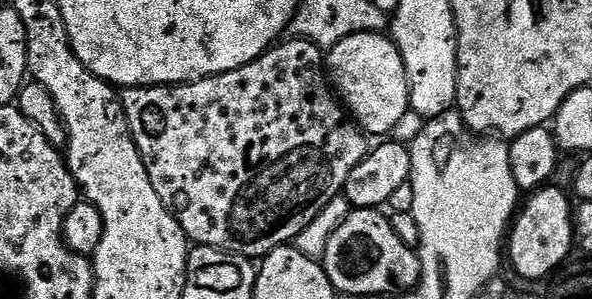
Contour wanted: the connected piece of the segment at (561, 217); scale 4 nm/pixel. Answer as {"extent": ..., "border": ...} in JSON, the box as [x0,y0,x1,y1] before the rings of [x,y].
{"extent":[508,185,574,282],"border":[[[546,185],[539,188],[536,192],[533,192],[527,199],[529,199],[527,205],[521,208],[519,215],[513,222],[511,231],[508,235],[508,261],[510,259],[514,269],[514,272],[519,278],[528,279],[530,282],[537,282],[554,269],[559,268],[568,258],[568,253],[572,247],[574,247],[573,238],[573,206],[567,197],[569,194],[561,187],[557,185]]]}

